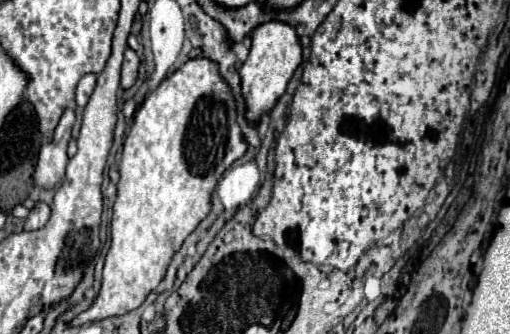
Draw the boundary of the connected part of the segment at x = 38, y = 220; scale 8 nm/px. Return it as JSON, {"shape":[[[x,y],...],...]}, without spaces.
{"shape":[[[37,202],[35,208],[29,212],[27,220],[25,220],[25,230],[39,230],[47,224],[49,220],[49,214],[51,214],[51,208],[43,202]]]}

